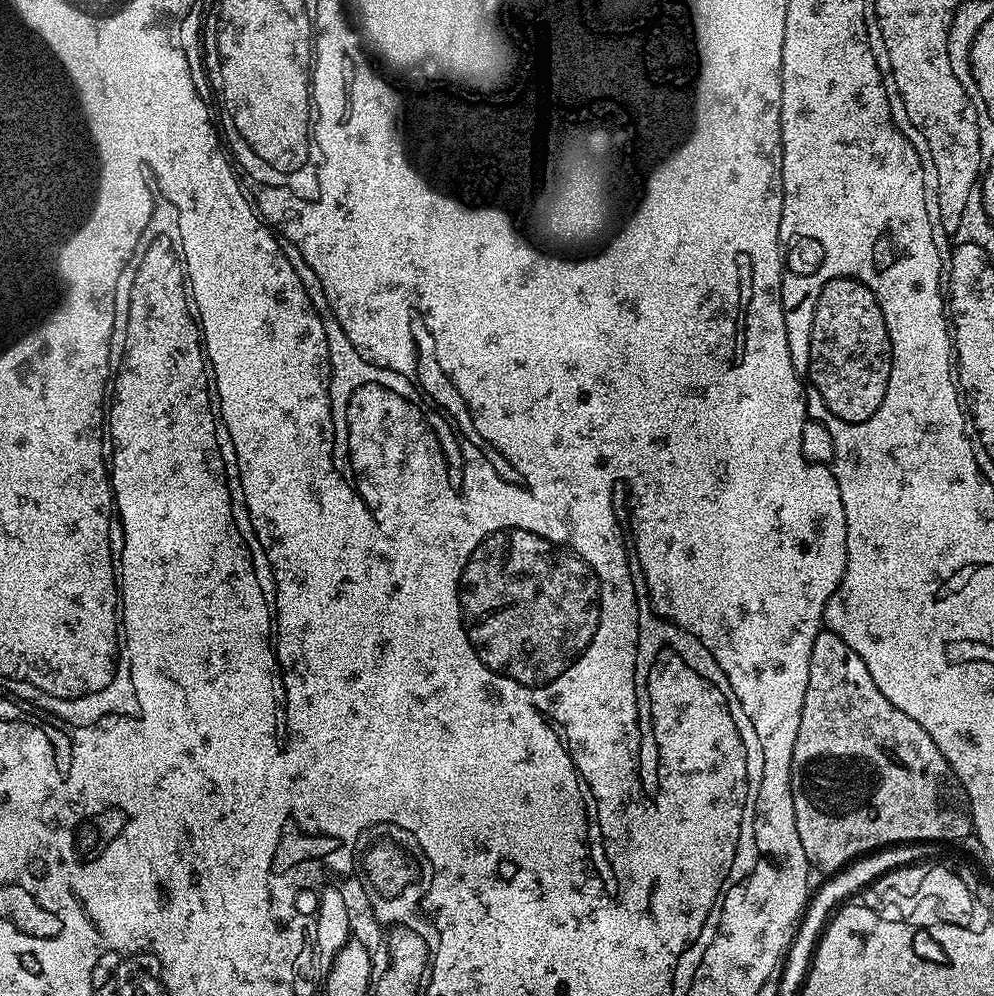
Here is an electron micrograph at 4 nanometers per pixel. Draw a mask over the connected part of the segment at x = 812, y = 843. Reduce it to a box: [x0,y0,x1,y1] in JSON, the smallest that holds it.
[792,630,973,874]

